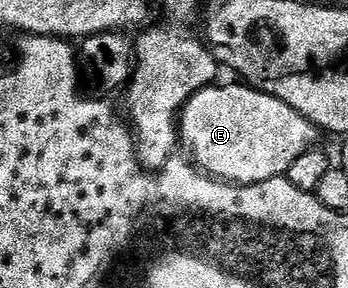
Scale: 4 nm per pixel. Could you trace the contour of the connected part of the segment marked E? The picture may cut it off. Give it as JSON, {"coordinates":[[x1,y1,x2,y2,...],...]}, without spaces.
{"coordinates":[[242,83,222,84,202,88,200,92,193,94,177,121,182,147,191,151,190,159,205,170,208,176,225,180,228,184,256,184,286,177,289,166,293,166,293,162,297,162,297,158,301,158,301,154,305,154,318,141,315,139,321,136,320,129,301,114,297,114,293,106,281,102,267,92,258,92]]}

